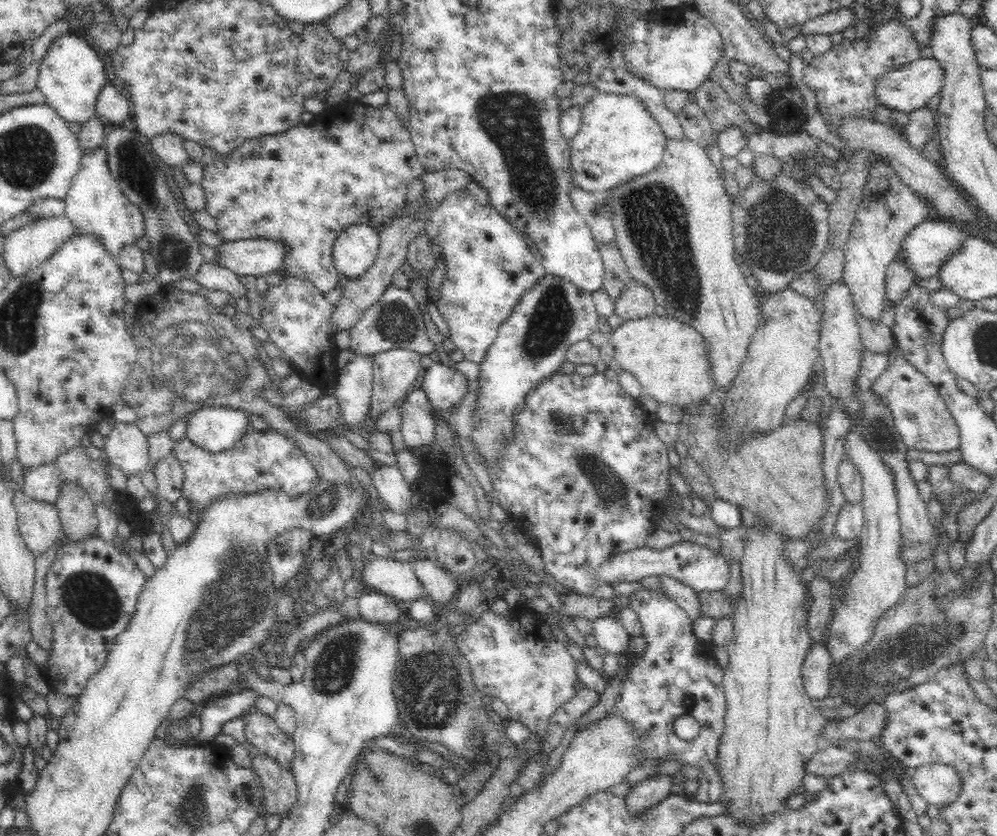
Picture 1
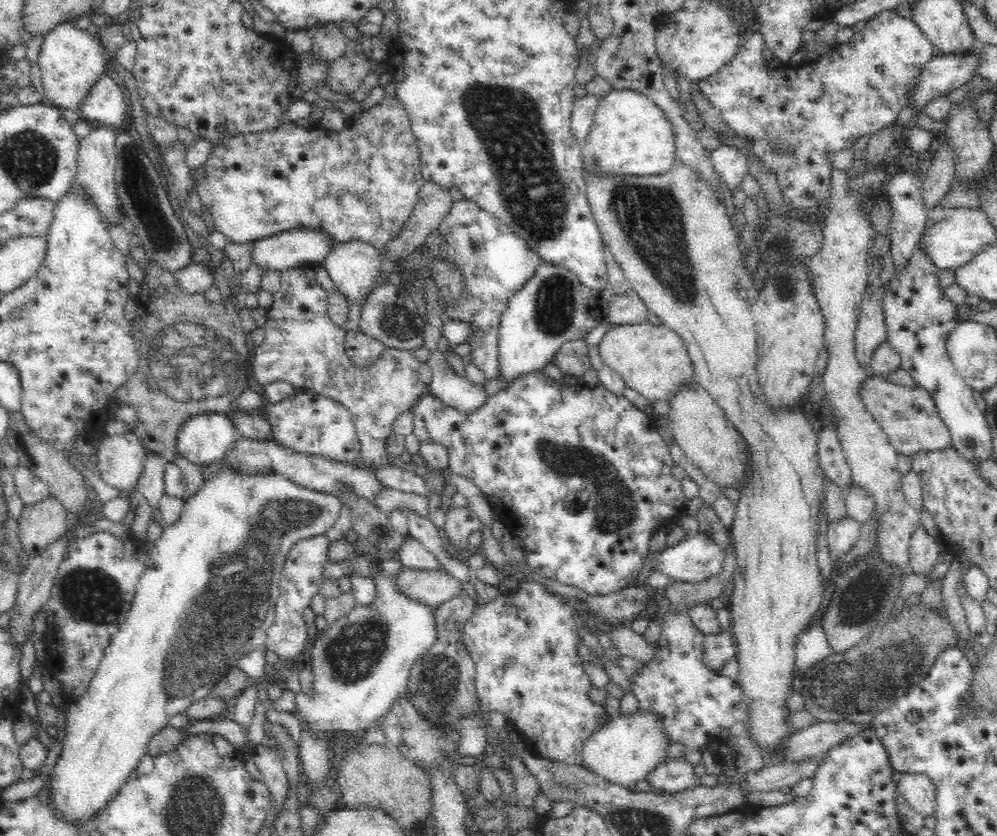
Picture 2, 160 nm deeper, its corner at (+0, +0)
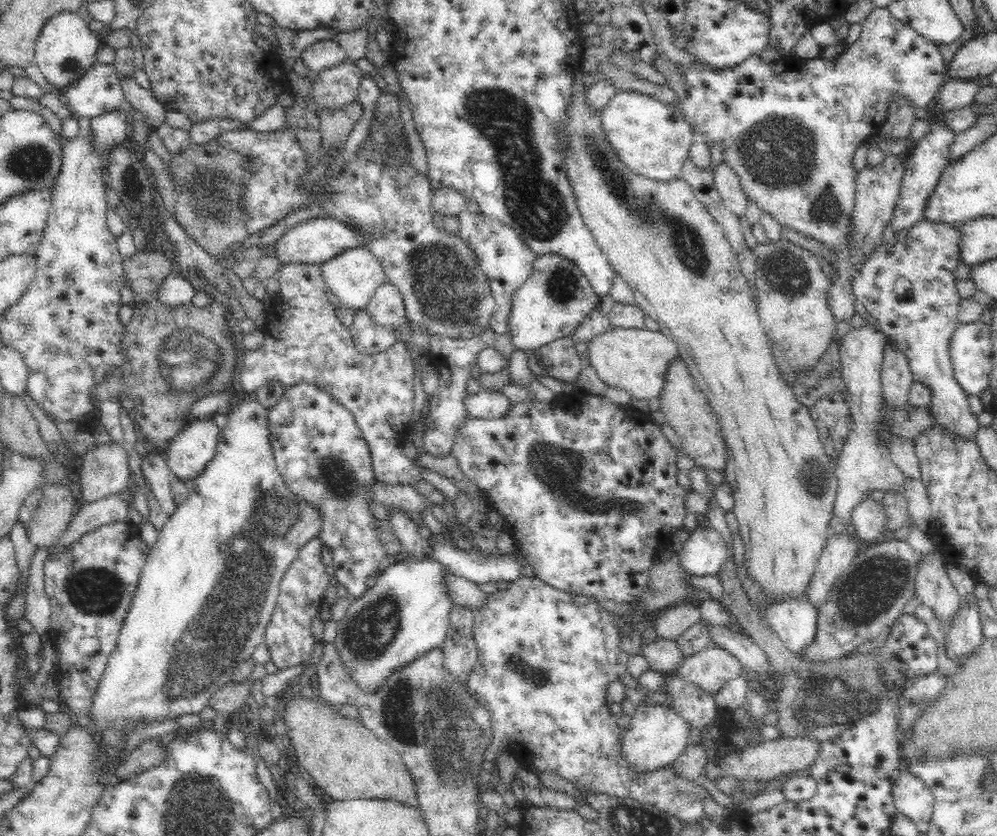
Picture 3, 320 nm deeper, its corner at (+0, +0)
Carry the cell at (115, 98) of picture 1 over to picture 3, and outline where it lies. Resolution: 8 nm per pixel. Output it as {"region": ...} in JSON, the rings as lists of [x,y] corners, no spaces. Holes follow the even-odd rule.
{"region":[[[96,62],[82,80],[66,90],[61,97],[73,116],[85,116],[88,119],[123,112],[131,107],[124,97],[120,79],[112,63]]]}

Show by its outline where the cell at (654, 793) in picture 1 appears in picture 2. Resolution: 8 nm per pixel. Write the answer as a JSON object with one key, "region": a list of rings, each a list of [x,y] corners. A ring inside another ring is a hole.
{"region":[[[666,758],[646,775],[646,782],[655,792],[675,793],[700,785],[694,773],[694,765],[681,758]]]}

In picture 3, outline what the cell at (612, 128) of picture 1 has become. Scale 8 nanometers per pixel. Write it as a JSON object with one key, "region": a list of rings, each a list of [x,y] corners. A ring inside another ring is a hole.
{"region":[[[616,90],[599,115],[604,139],[608,141],[609,146],[612,147],[620,162],[631,172],[634,172],[639,177],[652,178],[659,181],[680,177],[682,162],[689,155],[690,146],[697,139],[693,128],[686,121],[682,112],[672,106],[666,106],[657,98],[652,97],[652,95]]]}

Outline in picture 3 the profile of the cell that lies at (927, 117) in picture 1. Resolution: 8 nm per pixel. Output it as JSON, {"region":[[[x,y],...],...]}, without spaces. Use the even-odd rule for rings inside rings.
{"region":[[[946,80],[936,102],[940,104],[940,112],[954,111],[956,108],[964,108],[970,106],[974,102],[974,95],[978,90],[981,82],[960,81],[960,80]]]}

